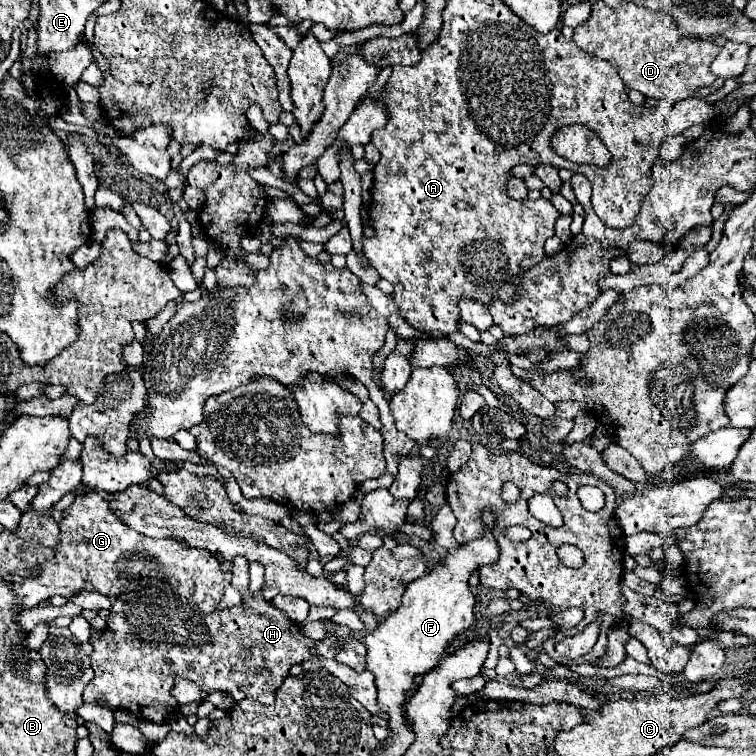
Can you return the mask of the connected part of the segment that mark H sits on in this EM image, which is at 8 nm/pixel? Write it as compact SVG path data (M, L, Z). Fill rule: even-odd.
M244 557L234 559L232 575L231 585L240 590L244 601L226 611L202 613L198 605L192 605L188 599L162 599L154 589L120 595L110 613L108 627L98 633L98 639L90 639L94 647L94 653L90 655L94 679L84 689L84 703L102 701L114 711L126 709L138 719L162 725L172 713L178 713L178 703L172 701L170 695L170 677L180 675L188 681L194 681L204 699L212 691L222 691L234 701L252 697L264 705L270 705L276 689L280 689L284 679L290 675L290 667L306 661L312 655L310 649L316 645L316 641L302 635L300 625L290 621L272 603L268 605L260 595L256 599L252 597L248 591L248 561Z

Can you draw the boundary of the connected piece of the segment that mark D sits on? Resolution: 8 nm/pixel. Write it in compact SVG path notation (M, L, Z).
M596 1L592 3L588 21L574 29L572 39L588 53L610 61L618 69L624 85L640 91L644 97L684 101L696 97L698 89L710 87L716 81L710 63L720 53L720 47L714 41L684 37L678 31L676 19L664 11L650 11L628 1L612 9Z

